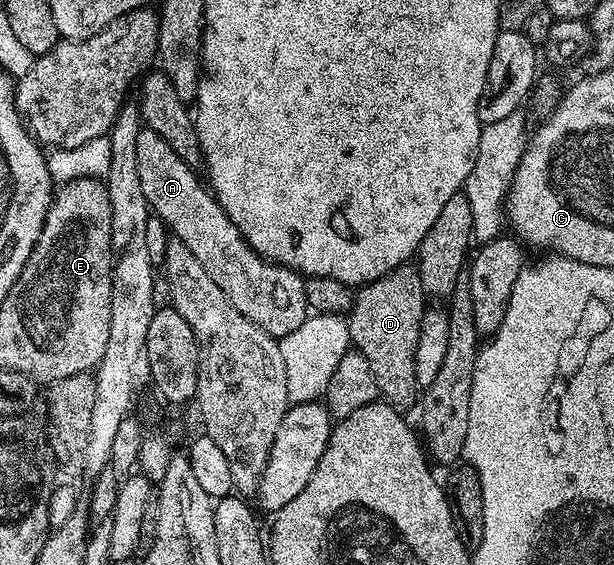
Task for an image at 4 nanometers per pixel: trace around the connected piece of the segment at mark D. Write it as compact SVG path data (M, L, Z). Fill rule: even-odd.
M412 262L401 264L383 277L366 283L356 292L347 322L352 346L367 357L380 398L398 409L418 402L419 388L415 377L415 345L427 310L425 286Z

